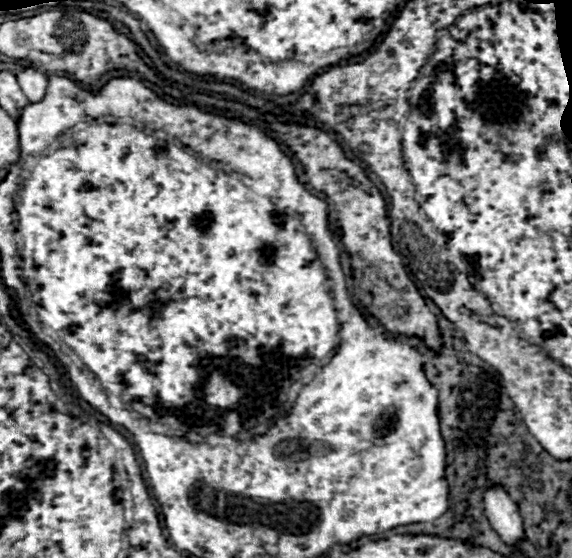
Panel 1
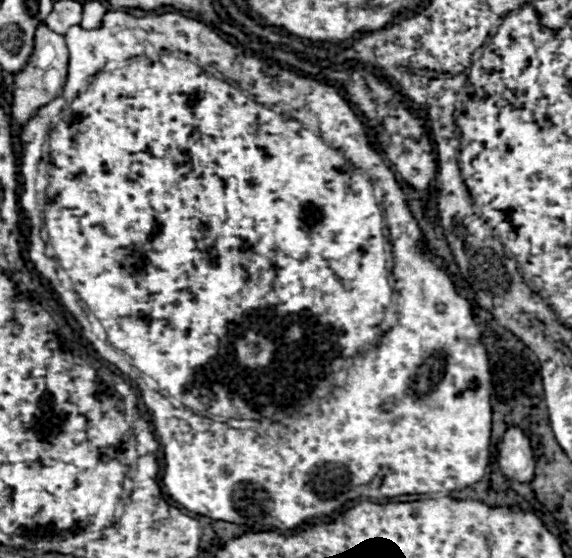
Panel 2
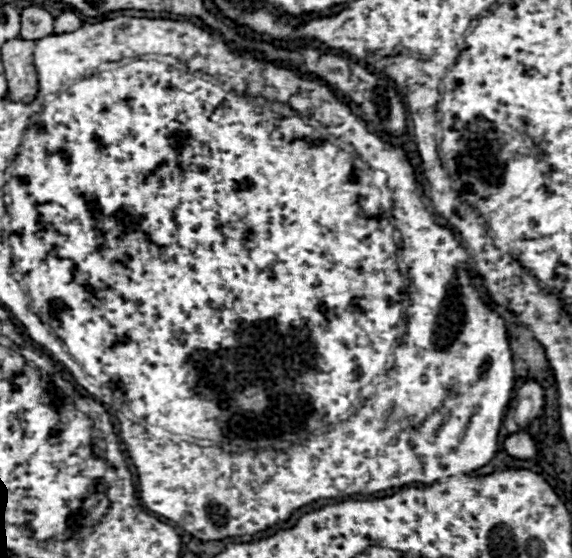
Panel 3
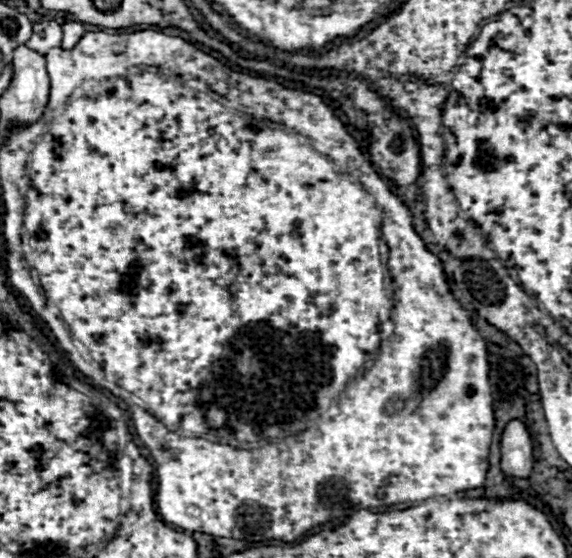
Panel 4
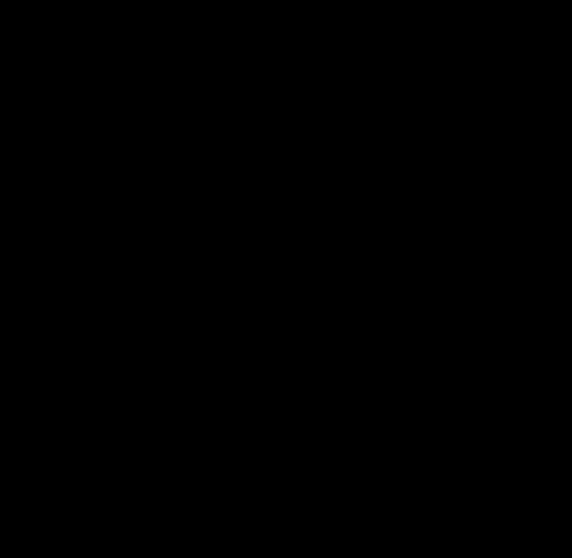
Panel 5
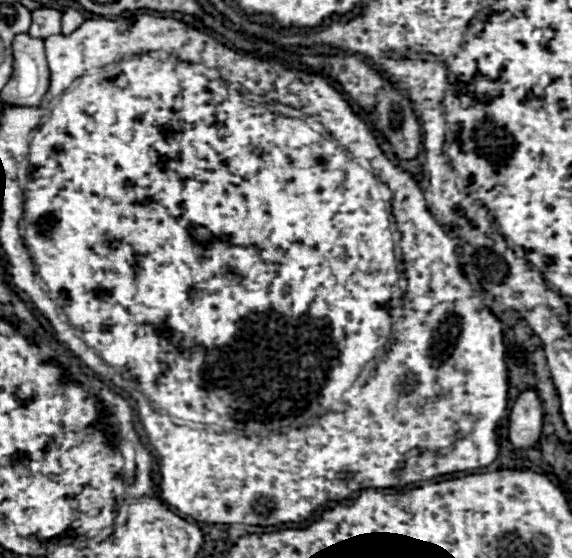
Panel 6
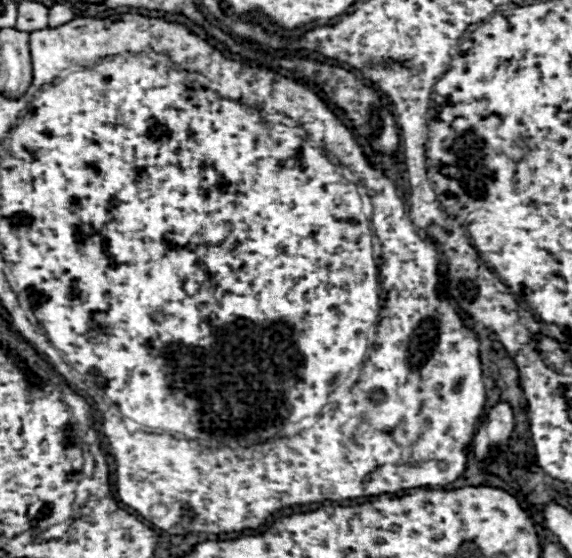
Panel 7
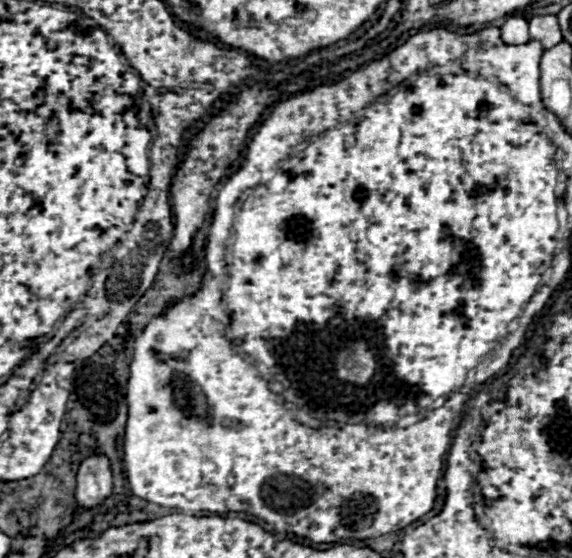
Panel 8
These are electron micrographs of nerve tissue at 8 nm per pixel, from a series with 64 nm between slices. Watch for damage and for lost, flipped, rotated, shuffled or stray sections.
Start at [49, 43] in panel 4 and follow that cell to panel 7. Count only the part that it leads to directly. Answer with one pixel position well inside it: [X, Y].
[33, 16]

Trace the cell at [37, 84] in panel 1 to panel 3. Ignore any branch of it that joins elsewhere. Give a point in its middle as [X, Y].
[69, 22]

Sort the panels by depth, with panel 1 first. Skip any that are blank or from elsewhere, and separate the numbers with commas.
1, 8, 2, 4, 6, 7, 3

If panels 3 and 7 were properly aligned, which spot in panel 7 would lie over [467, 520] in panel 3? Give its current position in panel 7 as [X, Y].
[435, 530]

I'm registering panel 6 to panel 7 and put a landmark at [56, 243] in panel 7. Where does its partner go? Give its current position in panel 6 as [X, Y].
[80, 243]

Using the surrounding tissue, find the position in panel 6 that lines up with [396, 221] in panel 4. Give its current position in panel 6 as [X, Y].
[400, 204]

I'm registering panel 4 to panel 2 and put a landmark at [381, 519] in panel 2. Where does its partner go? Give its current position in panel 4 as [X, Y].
[383, 529]

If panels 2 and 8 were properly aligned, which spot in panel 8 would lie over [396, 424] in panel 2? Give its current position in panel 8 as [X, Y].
[214, 437]

